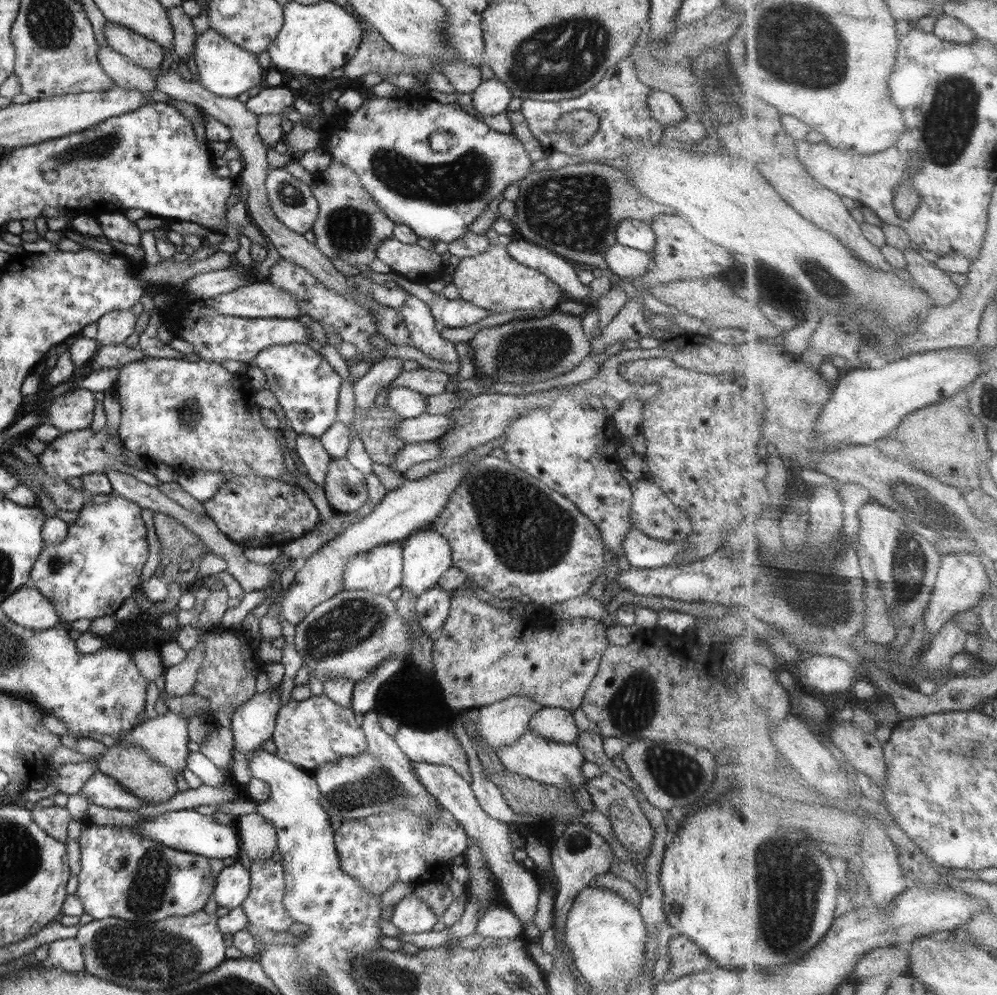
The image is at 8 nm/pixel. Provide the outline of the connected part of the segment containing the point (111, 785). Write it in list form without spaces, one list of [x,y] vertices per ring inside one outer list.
[[[102,771],[94,772],[94,776],[86,781],[80,792],[89,802],[106,808],[119,808],[125,811],[138,810],[142,806],[147,806],[135,794],[122,787],[118,781]]]

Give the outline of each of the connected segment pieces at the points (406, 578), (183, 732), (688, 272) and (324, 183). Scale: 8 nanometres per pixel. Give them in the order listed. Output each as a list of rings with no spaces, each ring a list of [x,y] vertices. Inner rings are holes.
[[[430,527],[418,529],[402,542],[401,588],[420,596],[452,566],[452,549],[446,538]]]
[[[168,711],[162,716],[138,724],[115,744],[134,743],[180,776],[187,766],[189,755],[188,720],[186,715]]]
[[[677,214],[658,215],[650,225],[656,237],[656,245],[651,252],[653,266],[642,275],[639,280],[641,285],[635,285],[636,290],[644,292],[649,288],[648,291],[651,291],[656,285],[665,285],[672,281],[714,277],[734,266],[732,258],[735,258],[735,254],[704,238],[693,229],[685,217]]]
[[[332,160],[329,168],[314,176],[314,179],[314,184],[309,187],[319,207],[318,216],[312,225],[315,245],[329,259],[341,258],[346,264],[354,267],[358,264],[369,265],[377,257],[379,243],[394,237],[392,230],[396,223],[378,207],[357,174],[348,165]]]

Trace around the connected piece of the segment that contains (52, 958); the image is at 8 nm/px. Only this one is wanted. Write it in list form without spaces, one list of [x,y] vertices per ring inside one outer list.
[[[76,938],[56,939],[56,942],[49,944],[49,949],[48,958],[44,962],[47,967],[72,973],[85,970],[82,946]]]

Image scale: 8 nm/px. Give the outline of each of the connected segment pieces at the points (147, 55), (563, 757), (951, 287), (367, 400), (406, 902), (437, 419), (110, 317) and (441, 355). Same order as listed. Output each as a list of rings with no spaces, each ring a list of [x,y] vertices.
[[[106,21],[103,33],[113,50],[148,71],[157,71],[163,62],[163,48],[149,38],[144,38],[125,26]]]
[[[528,729],[510,746],[498,747],[497,757],[512,772],[524,777],[533,778],[543,785],[552,785],[561,789],[579,790],[588,779],[581,773],[585,758],[576,743],[561,743],[544,738]]]
[[[918,247],[905,251],[911,267],[915,282],[924,290],[928,290],[931,297],[942,306],[950,306],[958,300],[963,293],[963,288],[958,286],[950,273],[942,270],[937,263],[930,262],[918,253]]]
[[[385,357],[373,361],[368,372],[353,383],[356,407],[366,409],[375,402],[384,386],[390,384],[403,370],[402,359]]]
[[[411,893],[396,904],[390,922],[403,933],[422,934],[432,931],[440,920],[418,895]]]
[[[422,414],[420,417],[402,420],[394,433],[408,444],[433,442],[440,436],[446,436],[446,432],[454,426],[452,418],[446,415]]]
[[[113,310],[98,320],[96,340],[103,345],[120,344],[134,334],[136,320],[132,317],[131,310]]]
[[[408,293],[400,305],[399,316],[410,331],[412,346],[422,350],[434,360],[442,362],[459,360],[455,344],[440,337],[430,307],[423,300]]]

